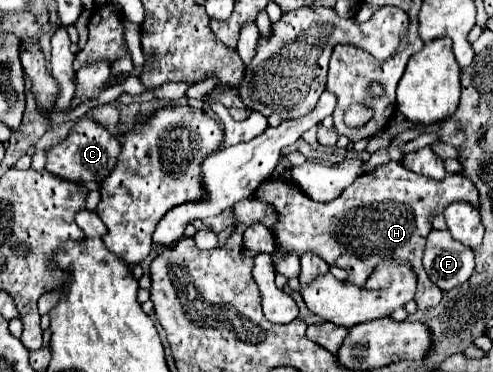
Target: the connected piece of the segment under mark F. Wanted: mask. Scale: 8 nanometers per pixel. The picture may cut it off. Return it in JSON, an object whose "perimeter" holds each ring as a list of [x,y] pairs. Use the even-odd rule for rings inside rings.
{"perimeter":[[[433,229],[427,237],[423,267],[439,289],[453,289],[471,277],[475,269],[473,251],[465,245],[459,245],[449,231]]]}

